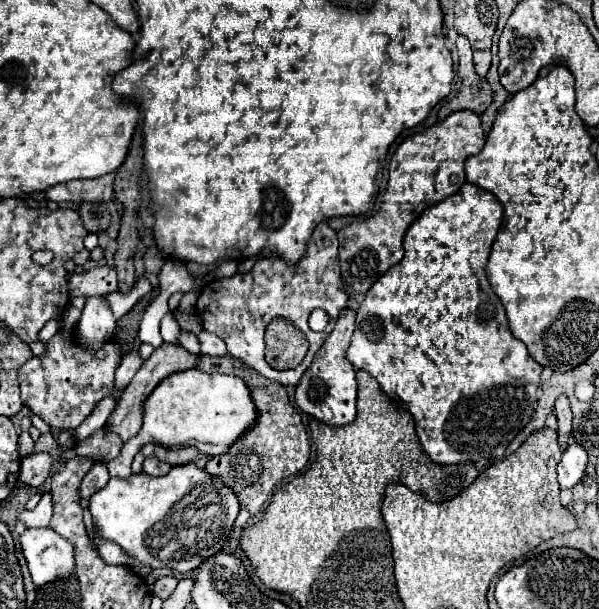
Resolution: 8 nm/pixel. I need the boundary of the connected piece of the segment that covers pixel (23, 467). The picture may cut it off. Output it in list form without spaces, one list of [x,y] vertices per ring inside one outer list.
[[[36,452],[20,462],[20,482],[38,488],[50,476],[52,470],[52,456],[46,452]]]

